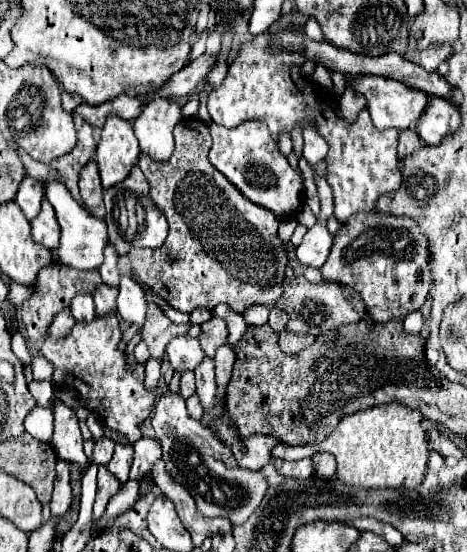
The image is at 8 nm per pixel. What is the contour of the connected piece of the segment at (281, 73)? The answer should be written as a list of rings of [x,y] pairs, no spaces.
[[[266,31],[254,37],[252,43],[242,45],[238,59],[228,67],[228,75],[222,85],[208,95],[206,107],[212,121],[224,127],[236,127],[242,121],[256,117],[268,123],[274,139],[278,139],[282,129],[290,133],[298,121],[300,125],[316,125],[330,145],[326,155],[326,179],[334,191],[336,219],[344,223],[356,213],[374,211],[380,195],[392,193],[396,187],[400,187],[400,161],[396,157],[398,131],[376,129],[366,109],[358,115],[358,121],[352,123],[352,127],[338,119],[334,111],[334,99],[328,93],[320,93],[312,81],[306,81],[302,73],[302,53],[290,53],[284,49],[274,51],[270,47],[270,37],[274,35]]]

